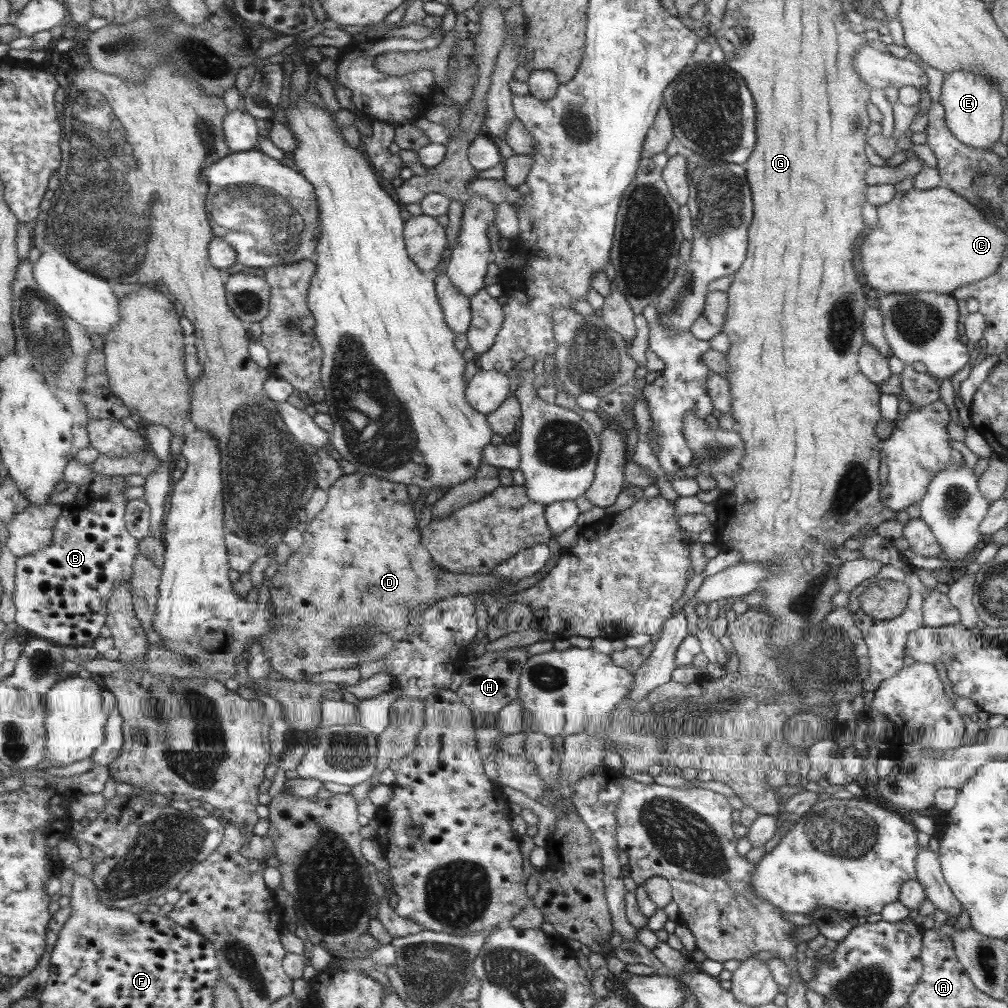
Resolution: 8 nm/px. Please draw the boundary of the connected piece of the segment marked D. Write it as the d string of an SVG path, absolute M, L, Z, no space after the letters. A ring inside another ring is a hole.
M361 472L349 475L342 474L333 481L333 484L326 490L326 503L324 507L311 519L307 521L305 532L302 533L303 542L297 551L291 555L283 565L279 565L277 572L269 579L269 599L267 604L274 610L274 618L271 620L272 630L260 636L257 642L259 652L269 659L272 670L278 672L283 679L295 681L307 681L314 674L331 670L332 668L355 668L361 663L367 664L370 661L381 660L394 649L394 639L390 638L389 632L395 629L403 629L410 625L411 614L430 608L443 598L454 597L455 595L470 595L483 592L488 588L501 588L504 580L493 572L482 575L470 575L463 573L451 573L443 571L430 557L429 551L423 544L419 544L419 532L417 532L417 520L411 512L411 502L405 492L405 485L398 482L391 482L381 477L369 476Z

